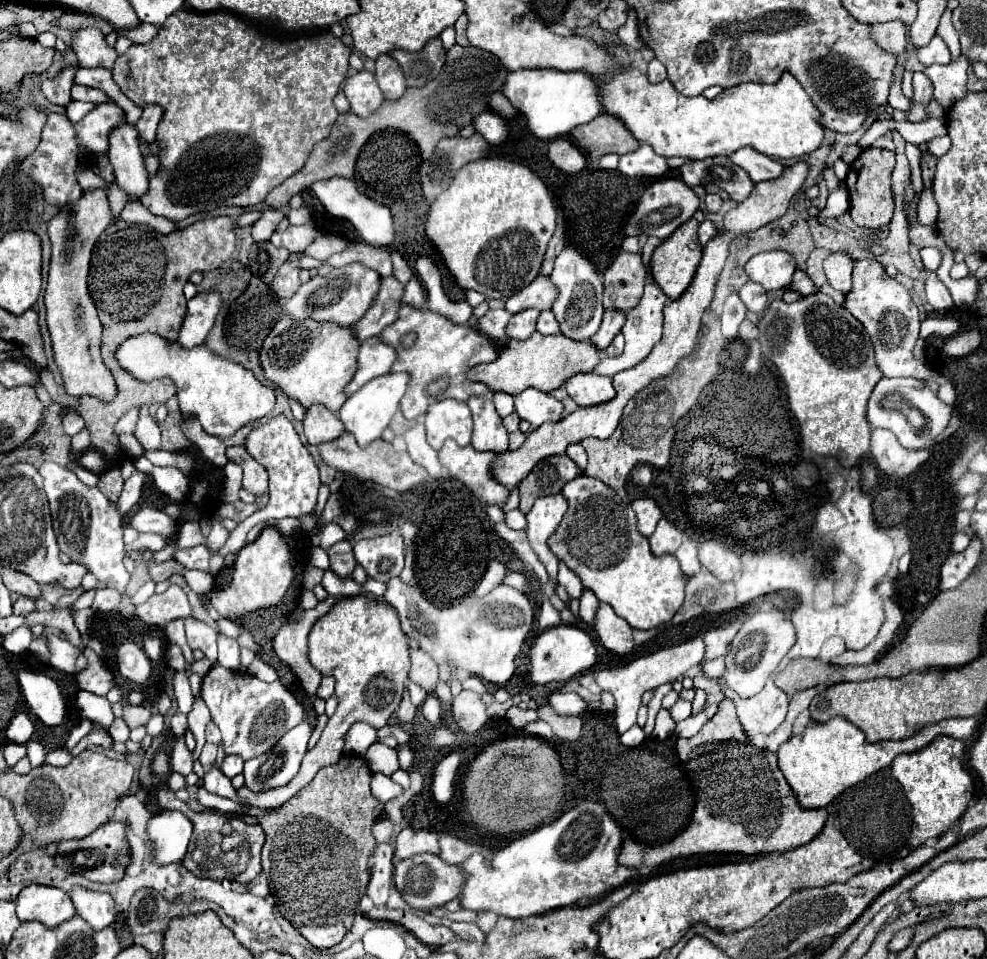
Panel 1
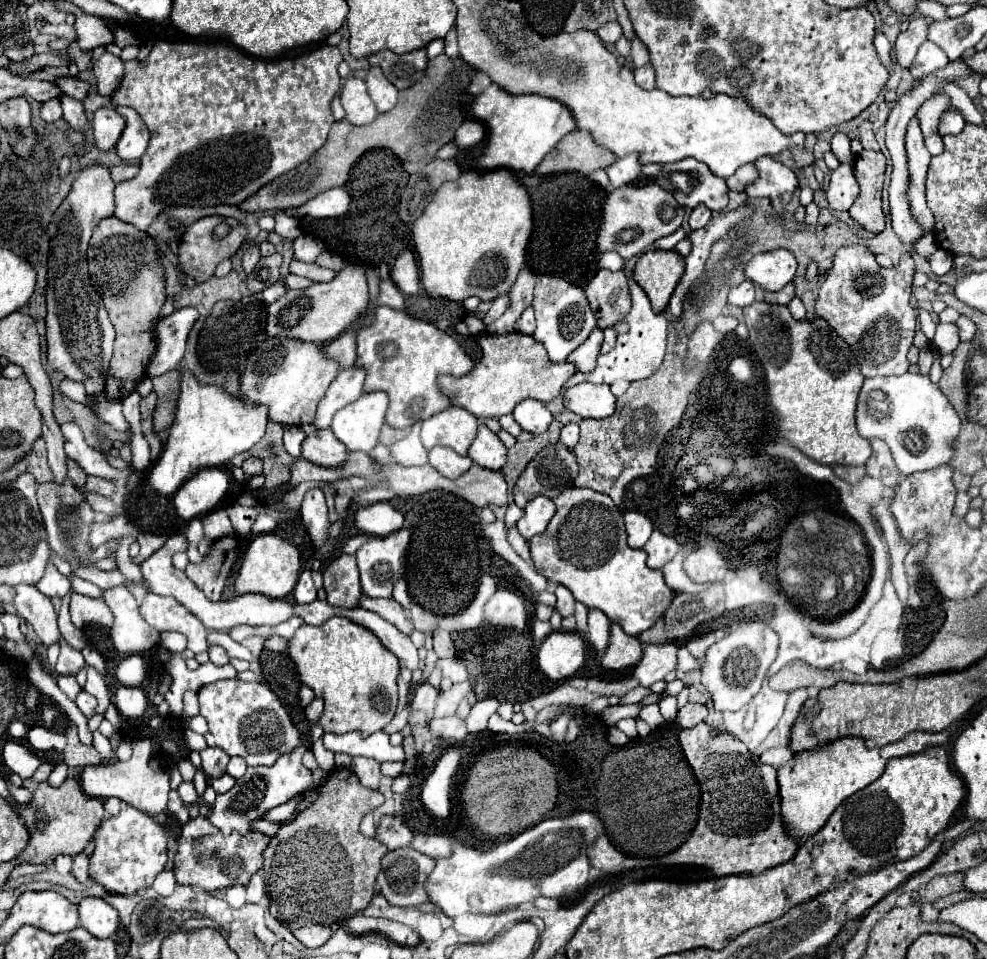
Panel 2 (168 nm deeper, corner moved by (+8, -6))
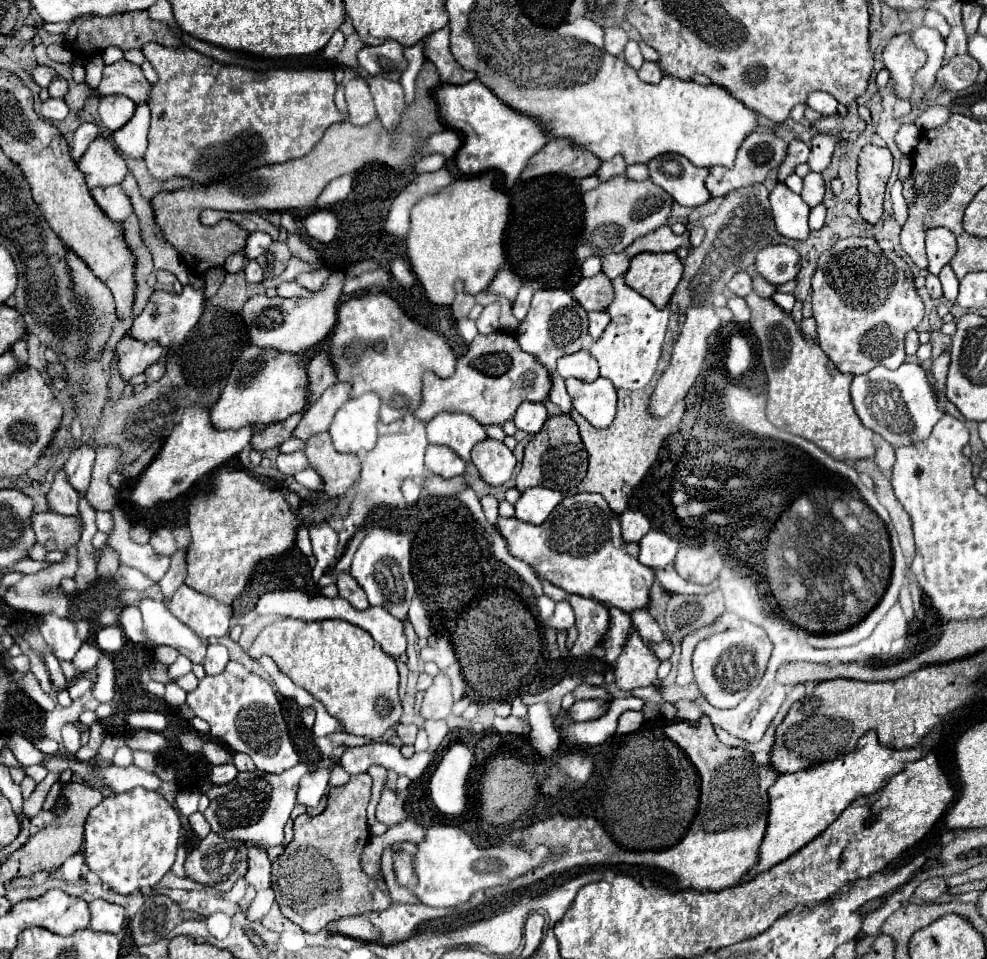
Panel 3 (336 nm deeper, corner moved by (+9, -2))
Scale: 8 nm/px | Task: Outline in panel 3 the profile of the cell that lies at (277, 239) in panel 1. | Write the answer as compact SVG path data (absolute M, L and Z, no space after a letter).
M252 232L250 238L248 238L248 244L246 244L246 256L250 260L256 260L260 254L264 254L268 250L268 246L272 244L272 238L264 232Z

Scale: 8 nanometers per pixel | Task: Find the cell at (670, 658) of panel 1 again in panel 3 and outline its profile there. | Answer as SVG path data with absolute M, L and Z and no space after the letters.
M648 608L634 610L630 616L632 616L632 624L638 628L638 632L640 632L640 636L642 636L644 642L656 642L656 640L664 638L658 622L654 620L654 616L650 614Z

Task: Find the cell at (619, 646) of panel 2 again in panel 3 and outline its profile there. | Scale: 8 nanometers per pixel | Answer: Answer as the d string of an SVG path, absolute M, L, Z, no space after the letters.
M634 632L628 646L616 660L616 686L622 690L654 686L658 666L660 660L656 660L640 634Z

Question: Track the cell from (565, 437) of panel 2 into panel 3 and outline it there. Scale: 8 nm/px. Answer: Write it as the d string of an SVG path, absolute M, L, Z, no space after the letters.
M542 288L534 294L530 310L528 310L524 322L520 324L518 334L516 334L516 340L522 346L522 350L532 354L542 366L548 368L548 374L550 374L550 380L552 380L550 400L554 404L558 404L564 414L568 414L572 410L572 404L570 404L570 396L566 392L564 378L560 378L558 372L556 372L556 360L582 350L584 348L582 338L586 334L588 334L586 310L580 308L580 304L576 304L576 300L570 296L570 292L566 292L566 290L548 290L548 288Z

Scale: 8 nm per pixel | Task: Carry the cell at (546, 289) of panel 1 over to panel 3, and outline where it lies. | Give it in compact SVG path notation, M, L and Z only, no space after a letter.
M494 302L494 304L488 304L480 318L476 320L476 326L478 326L478 332L480 334L492 334L500 328L500 322L498 322L498 316L500 316L500 304Z

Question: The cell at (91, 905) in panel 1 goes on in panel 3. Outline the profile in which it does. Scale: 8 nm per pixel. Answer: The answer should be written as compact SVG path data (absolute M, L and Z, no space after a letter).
M94 900L94 902L90 902L90 912L92 912L90 928L96 932L118 934L124 928L126 912L118 904L112 904L106 900Z

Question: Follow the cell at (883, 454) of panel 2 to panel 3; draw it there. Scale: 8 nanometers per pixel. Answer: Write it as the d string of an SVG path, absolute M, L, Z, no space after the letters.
M878 434L874 436L874 446L876 446L876 456L874 456L874 460L876 460L878 468L880 468L882 472L892 470L892 466L894 466L894 462L896 462L894 448L892 448L882 436L878 436Z

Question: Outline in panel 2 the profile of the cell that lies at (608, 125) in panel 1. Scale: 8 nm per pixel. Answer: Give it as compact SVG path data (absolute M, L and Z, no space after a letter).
M575 130L573 134L565 136L549 156L539 164L541 174L553 172L593 172L599 168L609 168L617 156L597 144L587 130Z

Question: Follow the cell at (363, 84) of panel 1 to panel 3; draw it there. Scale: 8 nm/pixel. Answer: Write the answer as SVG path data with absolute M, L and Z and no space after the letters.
M352 78L346 82L346 106L354 126L364 126L376 118L372 94L364 78Z

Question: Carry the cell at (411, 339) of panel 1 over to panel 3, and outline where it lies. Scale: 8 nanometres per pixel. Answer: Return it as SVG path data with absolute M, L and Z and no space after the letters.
M364 294L344 302L338 310L336 326L322 344L322 350L330 356L338 382L352 384L352 398L366 392L380 396L380 420L384 424L418 408L420 380L424 372L430 370L440 378L448 378L456 368L456 356L446 338L408 318L388 294Z

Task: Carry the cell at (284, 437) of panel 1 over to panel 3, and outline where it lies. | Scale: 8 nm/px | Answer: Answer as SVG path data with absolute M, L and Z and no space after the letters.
M328 524L310 526L310 540L314 546L318 574L324 574L336 562L336 548L338 548L338 534Z

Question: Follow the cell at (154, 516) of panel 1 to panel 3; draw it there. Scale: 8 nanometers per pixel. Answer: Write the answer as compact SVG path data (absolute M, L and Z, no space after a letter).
M54 512L34 514L32 528L36 542L46 550L64 552L64 548L70 548L80 540L80 534L76 534L76 520L64 520L64 516L56 516Z

